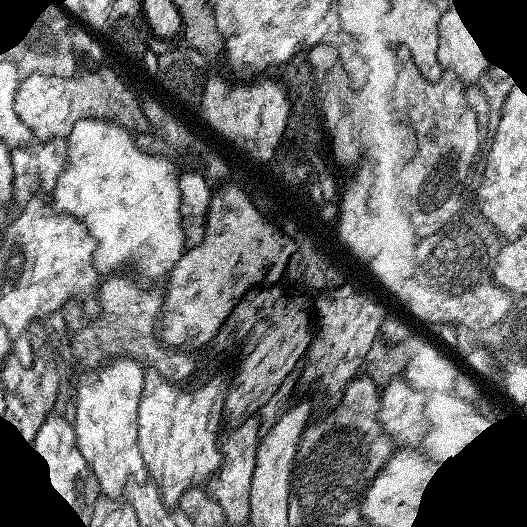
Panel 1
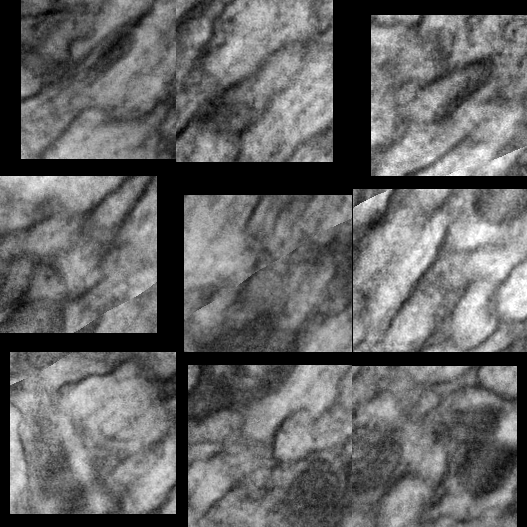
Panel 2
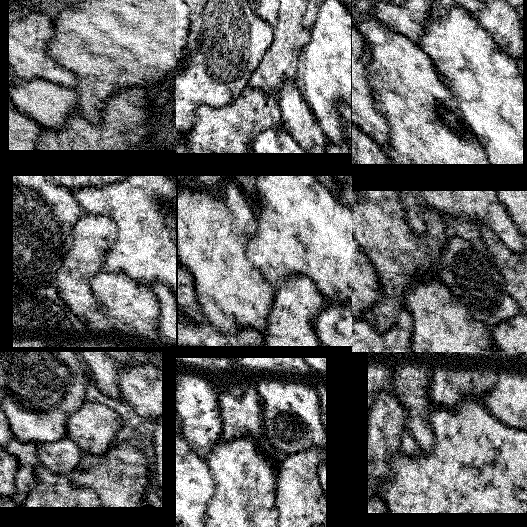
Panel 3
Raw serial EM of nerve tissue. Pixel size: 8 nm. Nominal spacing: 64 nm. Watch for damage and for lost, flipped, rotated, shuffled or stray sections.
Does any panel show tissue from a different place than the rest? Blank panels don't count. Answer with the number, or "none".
none

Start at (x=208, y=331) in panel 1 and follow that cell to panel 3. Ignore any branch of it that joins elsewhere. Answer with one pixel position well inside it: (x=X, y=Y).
(x=293, y=220)

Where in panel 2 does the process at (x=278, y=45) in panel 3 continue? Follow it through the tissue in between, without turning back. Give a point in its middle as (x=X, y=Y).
(x=64, y=240)

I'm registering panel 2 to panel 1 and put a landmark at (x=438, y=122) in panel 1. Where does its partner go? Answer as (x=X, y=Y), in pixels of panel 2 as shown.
(x=274, y=513)

